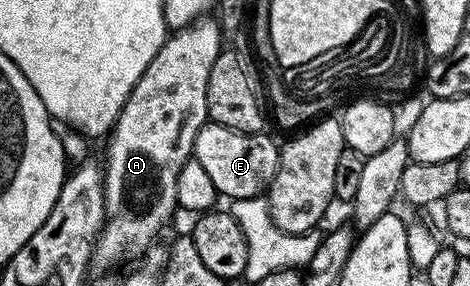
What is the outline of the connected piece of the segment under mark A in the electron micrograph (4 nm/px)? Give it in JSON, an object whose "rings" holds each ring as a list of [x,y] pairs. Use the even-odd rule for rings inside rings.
{"rings":[[[198,18],[167,35],[160,46],[156,58],[144,70],[144,74],[130,91],[130,96],[118,115],[118,121],[108,133],[110,145],[106,148],[104,161],[103,200],[106,217],[102,232],[94,244],[93,263],[102,268],[114,268],[125,256],[133,252],[145,253],[155,243],[158,231],[170,220],[170,215],[178,208],[176,198],[176,178],[186,160],[194,155],[196,134],[208,123],[208,74],[218,53],[223,51],[224,37],[218,21],[214,18]]]}

